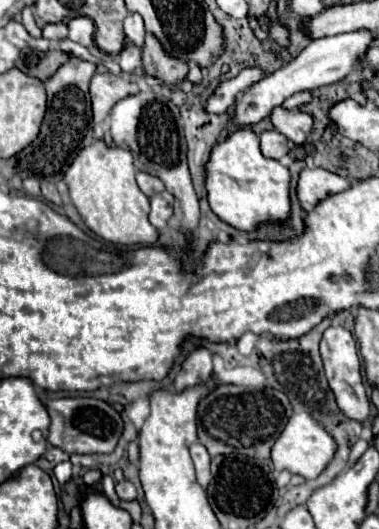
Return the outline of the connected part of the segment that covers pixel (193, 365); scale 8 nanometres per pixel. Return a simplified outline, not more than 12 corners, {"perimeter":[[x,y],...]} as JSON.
{"perimeter":[[197,348],[181,364],[175,392],[207,382],[211,352]]}

